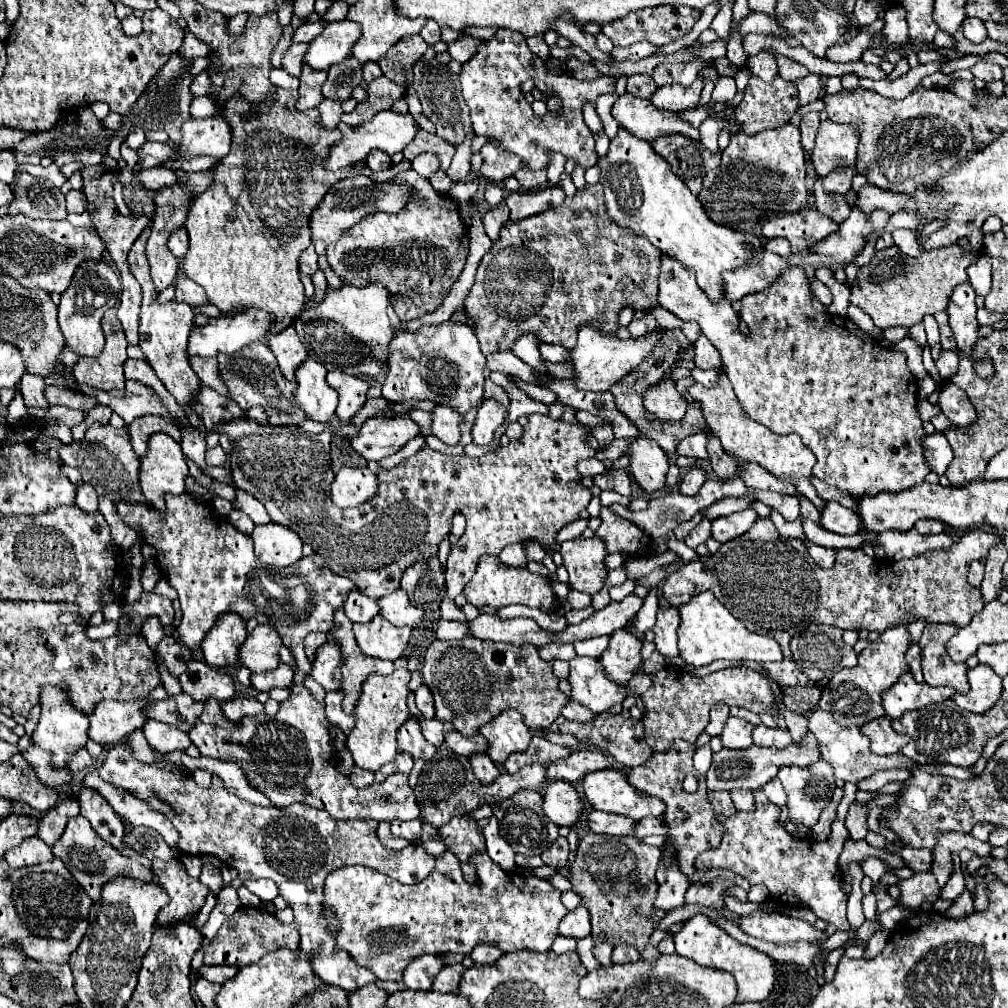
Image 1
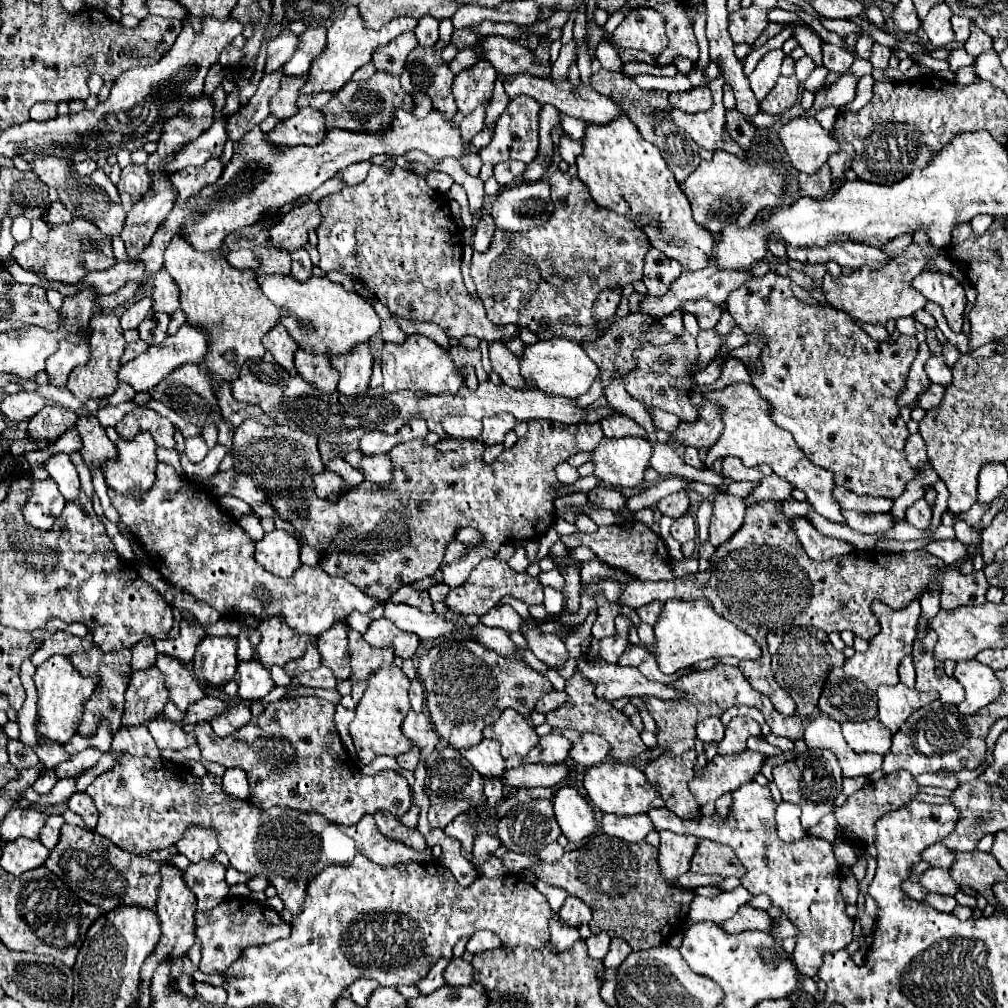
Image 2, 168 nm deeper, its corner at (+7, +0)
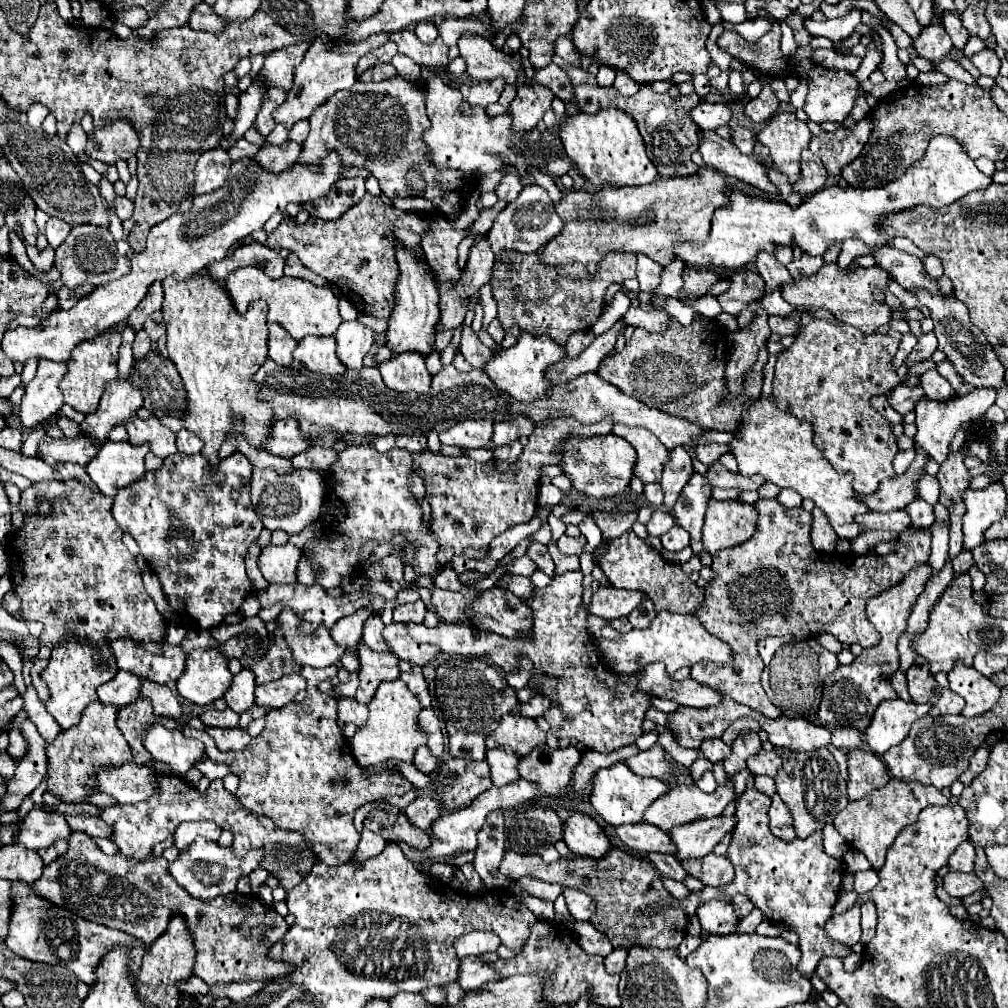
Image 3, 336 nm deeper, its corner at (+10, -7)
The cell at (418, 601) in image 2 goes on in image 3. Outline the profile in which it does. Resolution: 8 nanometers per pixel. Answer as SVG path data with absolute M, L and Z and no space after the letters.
M417 600L417 602L411 602L411 604L403 604L403 606L397 606L393 610L393 622L413 622L413 624L421 624L423 622L423 616L425 616L425 604L423 600Z

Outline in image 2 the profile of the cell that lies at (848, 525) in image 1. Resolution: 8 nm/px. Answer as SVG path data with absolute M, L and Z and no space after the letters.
M844 511L844 525L858 533L882 533L892 527L892 515L890 513L856 513L856 511Z

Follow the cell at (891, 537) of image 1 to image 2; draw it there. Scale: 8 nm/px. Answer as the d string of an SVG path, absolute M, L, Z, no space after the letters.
M944 539L944 541L930 541L926 547L926 551L930 551L932 555L940 557L944 563L954 565L962 559L968 557L968 547L964 543L960 543L958 539Z

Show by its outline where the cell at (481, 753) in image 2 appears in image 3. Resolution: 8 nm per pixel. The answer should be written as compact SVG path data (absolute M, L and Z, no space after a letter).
M505 746L487 750L487 762L491 766L491 778L493 778L495 786L507 786L521 778L517 772L519 760L521 760L521 756L517 756L517 752L513 752L511 748L505 748Z

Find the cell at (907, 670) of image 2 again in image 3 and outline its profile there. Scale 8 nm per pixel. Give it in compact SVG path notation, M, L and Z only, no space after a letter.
M897 672L897 674L891 678L891 684L893 684L893 688L895 688L895 692L897 692L897 696L899 696L901 700L905 700L905 702L911 700L911 698L909 698L909 692L907 692L907 678L905 678L903 672Z

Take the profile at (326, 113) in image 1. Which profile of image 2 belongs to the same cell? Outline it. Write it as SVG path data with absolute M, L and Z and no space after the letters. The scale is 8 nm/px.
M312 107L300 109L288 121L278 123L268 139L278 147L296 147L296 145L318 145L326 135L324 113Z

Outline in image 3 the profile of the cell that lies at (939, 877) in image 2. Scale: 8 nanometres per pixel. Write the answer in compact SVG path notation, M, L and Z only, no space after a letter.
M949 872L943 878L943 888L957 898L963 898L967 894L973 894L983 888L981 880L975 874L963 874L963 872Z

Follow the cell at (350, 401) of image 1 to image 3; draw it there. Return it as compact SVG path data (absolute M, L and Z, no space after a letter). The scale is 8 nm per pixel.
M359 320L341 322L341 328L335 332L337 338L337 356L349 370L361 370L363 356L369 352L375 340L375 332L363 326Z

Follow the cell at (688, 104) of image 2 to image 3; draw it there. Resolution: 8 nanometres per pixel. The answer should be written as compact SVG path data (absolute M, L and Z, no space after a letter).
M703 102L691 110L691 118L701 130L715 130L723 124L729 124L731 106L729 106L729 102L725 102L725 104L723 102L717 102L717 104Z

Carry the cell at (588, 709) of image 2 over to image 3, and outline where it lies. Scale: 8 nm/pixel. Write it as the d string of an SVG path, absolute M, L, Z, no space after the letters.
M577 570L577 572L567 572L567 574L563 574L563 576L553 576L553 584L551 584L551 586L533 592L533 597L524 601L533 611L533 628L531 628L531 638L529 638L529 640L521 640L521 638L509 640L509 638L505 638L505 636L497 636L495 632L481 632L479 628L473 628L473 626L469 626L469 624L449 624L449 622L441 622L441 624L435 626L435 628L427 628L427 626L423 626L423 624L407 624L407 628L409 628L411 638L417 640L417 642L435 644L435 646L439 646L439 648L441 648L443 652L447 652L447 654L457 654L457 656L465 656L465 658L487 658L495 668L501 668L503 672L515 672L515 670L517 670L517 660L519 660L519 656L527 656L527 658L533 662L533 676L531 676L531 680L529 680L529 686L535 688L537 694L543 694L543 696L547 696L547 698L551 700L551 714L545 714L545 720L547 720L549 726L551 726L551 734L555 734L557 738L569 738L569 740L575 738L581 746L591 748L591 750L597 750L597 752L613 752L613 750L619 750L619 748L623 748L623 746L635 744L635 740L643 734L645 712L651 708L651 698L653 698L653 696L645 696L645 692L641 692L641 690L637 688L637 676L641 676L639 672L635 672L635 674L615 674L611 668L605 668L605 664L599 660L599 656L597 656L597 652L595 652L595 638L593 638L593 636L587 632L587 628L585 628L587 612L585 612L585 608L581 606L581 602L583 602L583 600L581 600L581 594L583 594L583 586L581 586L581 584L583 584L583 572L581 572L581 570Z

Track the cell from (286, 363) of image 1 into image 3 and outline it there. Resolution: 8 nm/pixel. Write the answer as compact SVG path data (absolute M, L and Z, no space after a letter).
M269 324L269 358L281 366L293 366L293 350L297 340L281 328L281 324Z

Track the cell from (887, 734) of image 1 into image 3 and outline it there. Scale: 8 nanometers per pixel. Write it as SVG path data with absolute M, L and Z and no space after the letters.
M835 728L833 730L833 736L831 736L831 744L841 748L841 750L853 750L853 748L859 748L861 746L861 738L863 738L863 732L855 730L855 728Z

